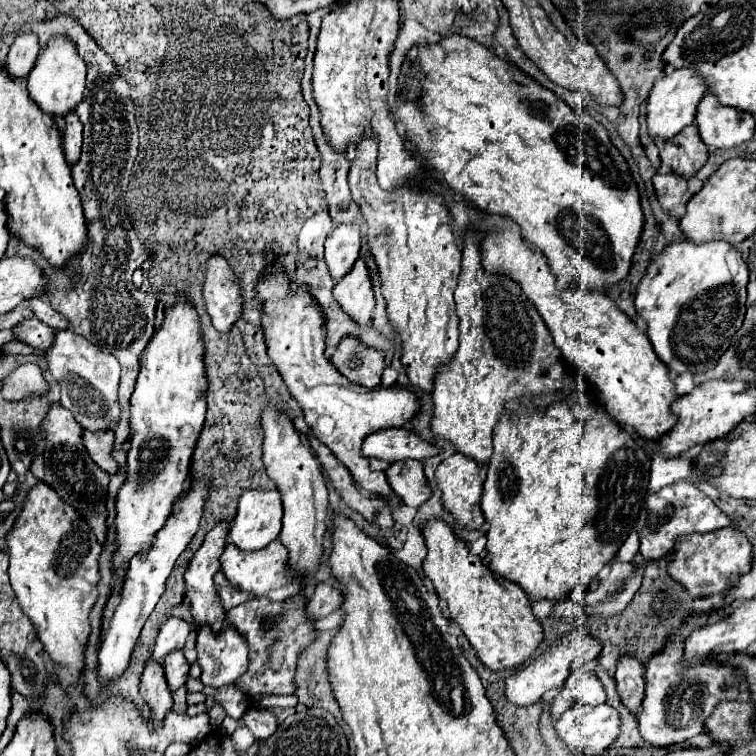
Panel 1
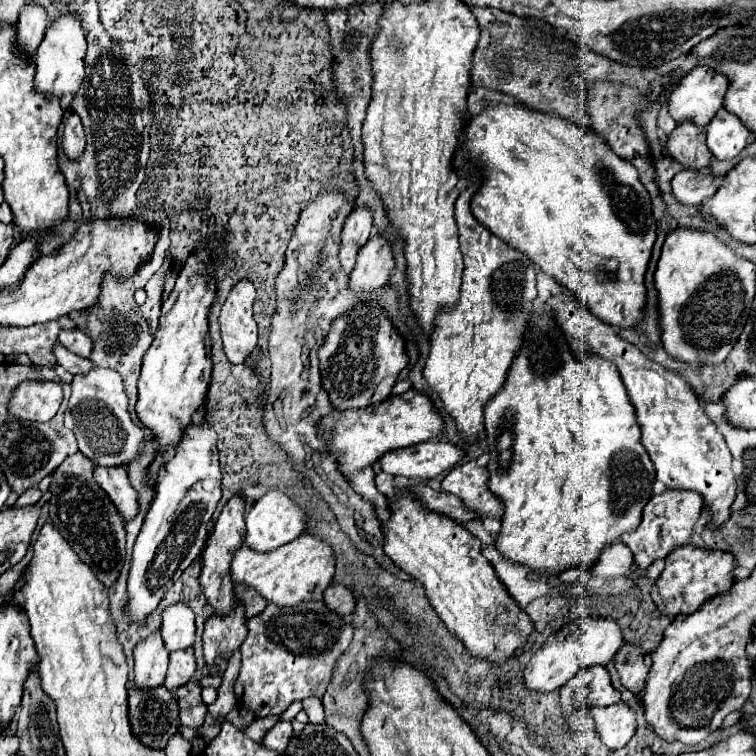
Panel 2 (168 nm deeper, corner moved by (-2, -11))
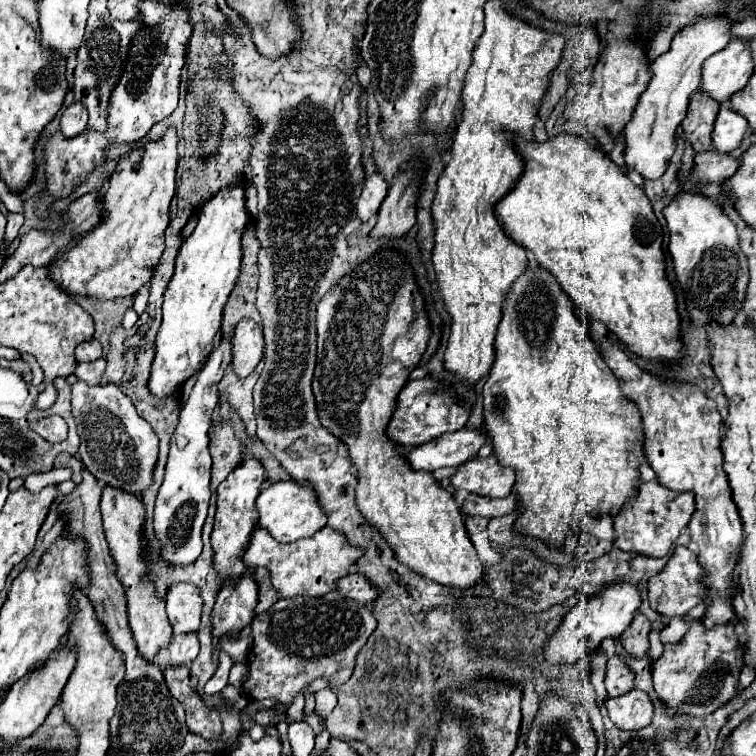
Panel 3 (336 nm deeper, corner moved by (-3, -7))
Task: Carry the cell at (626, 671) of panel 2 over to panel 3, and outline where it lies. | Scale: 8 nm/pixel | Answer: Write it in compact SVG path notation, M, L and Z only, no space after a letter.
M641 614L635 616L633 624L627 628L627 632L623 632L621 636L621 646L625 648L625 652L633 658L643 658L649 650L649 632L651 632L651 626L649 626L649 620Z

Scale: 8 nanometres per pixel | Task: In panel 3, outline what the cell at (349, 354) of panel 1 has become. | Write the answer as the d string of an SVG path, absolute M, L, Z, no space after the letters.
M381 250L379 254L375 254L371 260L359 264L349 276L345 276L321 302L319 302L319 308L317 308L317 366L315 366L315 380L313 380L313 394L315 394L315 400L317 400L317 412L319 412L319 420L321 424L333 434L337 436L339 440L343 440L347 446L349 446L349 452L351 452L351 458L353 458L353 464L359 468L359 484L357 484L357 508L361 510L363 518L381 532L381 536L385 538L385 542L391 546L391 550L395 552L395 558L405 564L409 570L437 582L437 584L445 584L449 588L459 588L459 590L469 590L473 584L479 584L483 582L483 564L481 560L477 558L477 552L473 548L473 542L469 540L469 534L465 530L465 522L463 522L463 516L461 516L461 510L455 502L455 498L443 490L435 478L429 474L429 472L417 472L413 468L409 468L409 464L405 462L403 454L395 452L395 444L385 436L385 426L395 410L395 398L399 394L399 390L405 386L411 370L419 364L425 348L427 348L427 340L429 340L429 320L427 320L427 314L425 314L425 308L423 308L423 298L415 286L415 280L413 280L413 272L411 272L411 266L407 264L407 260L397 252L397 250Z

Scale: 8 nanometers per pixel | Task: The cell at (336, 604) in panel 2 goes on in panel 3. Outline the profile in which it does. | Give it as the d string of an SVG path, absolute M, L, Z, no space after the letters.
M347 574L345 578L341 578L337 582L337 590L345 596L345 598L351 598L359 604L365 604L365 602L373 602L375 596L379 594L379 590L363 576L359 574Z

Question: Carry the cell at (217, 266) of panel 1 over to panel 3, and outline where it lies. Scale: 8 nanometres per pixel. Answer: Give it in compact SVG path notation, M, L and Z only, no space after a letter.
M243 318L235 324L233 330L233 370L239 376L247 376L253 372L253 368L259 364L263 356L263 334L257 330L255 320Z

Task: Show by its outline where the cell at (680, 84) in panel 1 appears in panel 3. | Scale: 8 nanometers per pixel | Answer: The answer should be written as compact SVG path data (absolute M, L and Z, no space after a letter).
M735 38L721 52L703 62L699 90L707 92L719 104L725 104L747 84L751 72L751 52L747 52L747 46Z

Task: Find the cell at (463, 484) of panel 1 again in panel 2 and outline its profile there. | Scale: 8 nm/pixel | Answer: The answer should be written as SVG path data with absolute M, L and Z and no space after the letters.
M476 460L452 468L442 480L442 490L460 496L466 508L472 508L482 520L500 518L504 514L502 500L488 488L488 470L480 468Z

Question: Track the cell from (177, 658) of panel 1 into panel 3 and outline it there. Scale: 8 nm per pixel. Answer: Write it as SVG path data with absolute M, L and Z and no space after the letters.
M197 634L187 636L173 636L171 644L167 648L161 648L157 654L157 664L161 670L169 666L183 666L191 664L199 654L199 640Z

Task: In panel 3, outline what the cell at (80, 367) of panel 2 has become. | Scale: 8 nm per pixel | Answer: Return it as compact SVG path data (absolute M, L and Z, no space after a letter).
M99 358L95 362L77 362L75 364L75 376L87 384L99 384L103 378L105 360Z

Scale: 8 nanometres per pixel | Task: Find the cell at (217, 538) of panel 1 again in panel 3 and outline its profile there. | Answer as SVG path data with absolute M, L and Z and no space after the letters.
M243 460L217 488L217 514L215 514L215 524L211 532L211 544L215 552L213 566L221 580L239 580L245 572L241 558L255 528L255 520L257 520L255 500L259 496L263 482L265 482L263 466L257 460Z

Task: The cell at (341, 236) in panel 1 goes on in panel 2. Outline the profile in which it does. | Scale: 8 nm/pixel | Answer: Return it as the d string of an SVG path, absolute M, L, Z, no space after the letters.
M364 204L352 210L352 214L346 218L344 230L342 230L342 244L356 242L360 246L366 244L372 230L372 210Z

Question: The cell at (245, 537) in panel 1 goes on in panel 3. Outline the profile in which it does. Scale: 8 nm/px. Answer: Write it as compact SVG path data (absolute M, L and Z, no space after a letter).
M293 480L265 486L257 498L257 512L259 512L257 526L265 528L277 542L295 542L299 538L309 538L327 524L313 488L309 484Z

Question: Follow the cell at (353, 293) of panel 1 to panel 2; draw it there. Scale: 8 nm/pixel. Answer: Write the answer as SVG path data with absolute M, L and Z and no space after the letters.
M376 232L358 252L354 272L350 274L350 288L372 292L374 288L388 282L392 268L394 268L392 242L380 232Z

